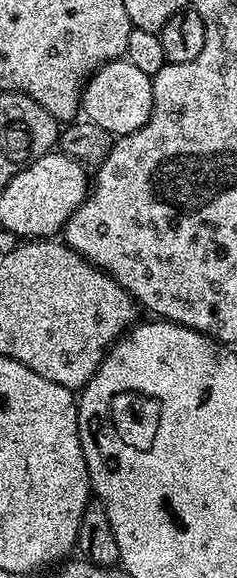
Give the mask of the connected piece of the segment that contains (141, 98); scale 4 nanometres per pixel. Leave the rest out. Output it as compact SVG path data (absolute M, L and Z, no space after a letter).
M126 58L111 60L92 73L84 85L82 112L91 123L102 126L113 137L129 136L144 128L152 113L152 77L142 74L142 70Z

